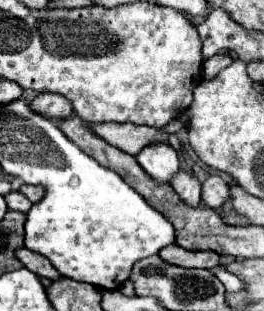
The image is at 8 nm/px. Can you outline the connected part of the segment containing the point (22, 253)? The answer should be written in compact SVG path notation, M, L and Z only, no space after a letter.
M18 248L16 250L16 258L24 264L24 268L36 272L42 278L48 278L48 280L58 280L60 278L58 270L52 264L48 264L48 260L42 254L38 254L38 252L32 252L28 248Z

